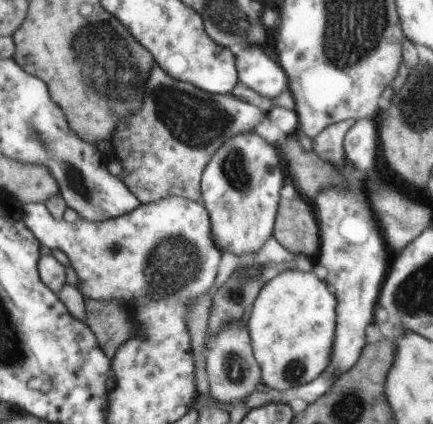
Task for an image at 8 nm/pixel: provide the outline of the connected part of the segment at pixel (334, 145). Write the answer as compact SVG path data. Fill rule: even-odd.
M344 119L337 123L324 127L313 139L312 150L314 154L332 164L332 166L342 166L344 164L344 152L342 152L342 140L346 131L355 123L355 120Z

